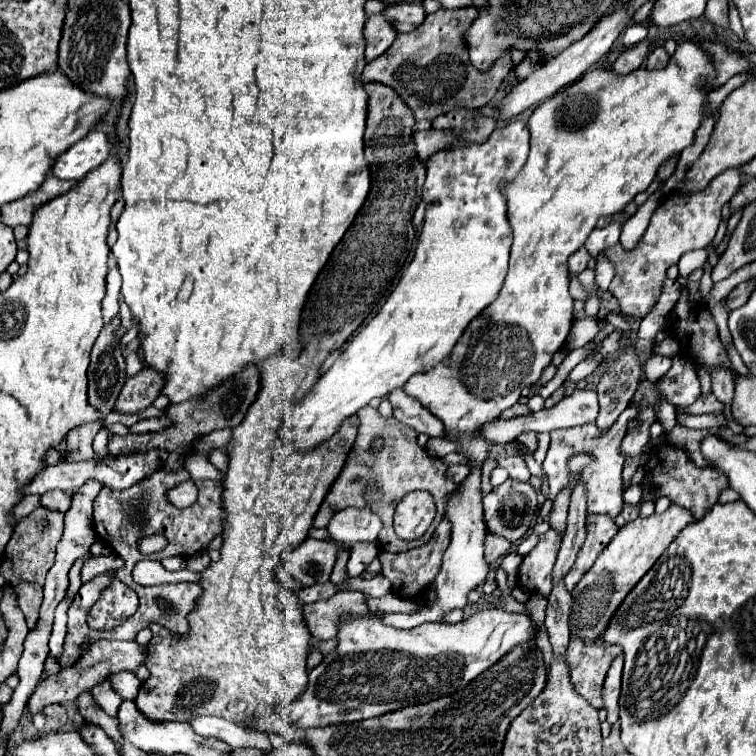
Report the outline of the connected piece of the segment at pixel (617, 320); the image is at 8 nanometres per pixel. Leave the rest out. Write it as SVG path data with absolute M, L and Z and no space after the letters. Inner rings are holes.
M610 313L606 317L606 321L613 325L616 329L619 329L623 332L628 331L631 328L631 325L627 318L622 314Z

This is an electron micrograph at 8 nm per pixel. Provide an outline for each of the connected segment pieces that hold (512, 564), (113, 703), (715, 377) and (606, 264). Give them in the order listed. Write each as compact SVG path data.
M510 551L510 553L504 557L504 561L502 561L500 569L504 569L504 571L506 571L506 575L510 575L510 573L516 573L516 569L518 569L520 561L522 561L522 557L520 557L516 551Z
M109 679L94 686L92 696L97 705L111 716L118 713L119 706L123 701L123 698L114 691Z
M716 367L712 369L712 393L716 395L716 399L730 407L732 405L732 397L734 397L734 379L732 375L722 369L722 367Z
M600 253L595 260L596 284L600 289L608 290L608 287L615 275L614 266L603 253Z

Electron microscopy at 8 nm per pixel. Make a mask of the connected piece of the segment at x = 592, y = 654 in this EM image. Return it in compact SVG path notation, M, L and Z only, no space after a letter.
M572 639L570 643L570 657L566 659L570 681L576 693L582 695L596 709L602 707L600 689L604 677L612 665L612 659L616 659L620 653L622 649L616 645L592 645L580 639Z

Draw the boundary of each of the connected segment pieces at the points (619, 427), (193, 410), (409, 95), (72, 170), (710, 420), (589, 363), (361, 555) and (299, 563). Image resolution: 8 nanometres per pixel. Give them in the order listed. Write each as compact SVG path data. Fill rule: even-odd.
M628 407L628 409L624 409L624 411L622 411L622 415L620 415L620 417L616 419L616 423L614 423L614 425L612 425L612 427L610 427L610 429L608 429L606 433L600 433L600 431L598 431L598 427L596 427L596 423L588 423L588 425L582 425L582 427L570 427L570 429L560 429L560 431L552 431L552 433L550 433L550 435L552 435L552 441L550 441L550 449L548 449L548 455L546 455L544 463L542 463L542 467L544 467L544 473L548 475L548 485L550 485L550 493L548 493L548 495L550 495L550 499L554 499L554 497L556 497L556 493L558 493L560 489L564 489L566 485L572 485L572 487L574 487L574 485L578 483L578 479L584 479L584 481L586 481L586 493L588 493L588 513L608 513L610 517L616 517L616 515L620 513L620 509L622 509L622 465L624 465L624 457L620 455L620 441L622 441L622 439L624 439L624 435L626 435L626 423L628 423L630 419L634 419L636 415L638 415L636 407ZM576 453L592 453L592 455L596 457L596 461L594 461L592 465L588 465L588 467L586 467L586 469L584 469L584 471L580 473L580 477L578 477L578 479L576 479L574 483L570 483L566 461L568 461L568 457L570 457L570 455L576 455Z
M248 367L242 373L230 377L228 381L224 381L218 389L214 389L210 395L206 395L200 401L184 401L178 405L168 405L166 417L172 421L170 427L158 431L158 433L140 433L140 435L110 435L108 439L108 451L112 455L118 455L120 451L148 451L148 449L162 449L168 453L178 453L180 457L184 457L190 451L190 443L194 439L198 439L200 435L208 435L216 429L234 429L242 423L248 407L254 403L256 393L260 389L260 373L256 367Z
M476 7L440 9L430 13L420 27L416 27L412 33L400 33L380 57L366 63L362 81L380 81L396 89L396 93L414 111L416 119L432 121L436 115L464 105L468 109L484 107L496 95L504 77L510 73L512 59L510 55L504 55L500 61L496 61L496 65L492 65L492 69L488 69L488 73L480 73L470 63L464 33L476 19L476 13Z
M92 129L84 139L74 143L66 153L62 153L52 173L60 179L84 179L92 169L100 167L112 151L110 135L104 129Z
M678 413L676 415L677 424L693 429L728 427L727 418L724 413L691 415L688 413Z
M586 359L586 361L578 363L578 365L570 371L568 381L570 381L570 383L578 383L578 381L586 379L594 369L596 369L596 361L594 361L594 359Z
M360 541L360 543L354 543L350 547L350 561L348 561L348 575L356 577L360 575L368 563L378 555L378 545L374 541Z
M308 537L298 549L290 551L284 557L284 567L288 573L300 581L304 587L312 587L316 583L326 583L336 563L340 547L330 539L312 539Z

